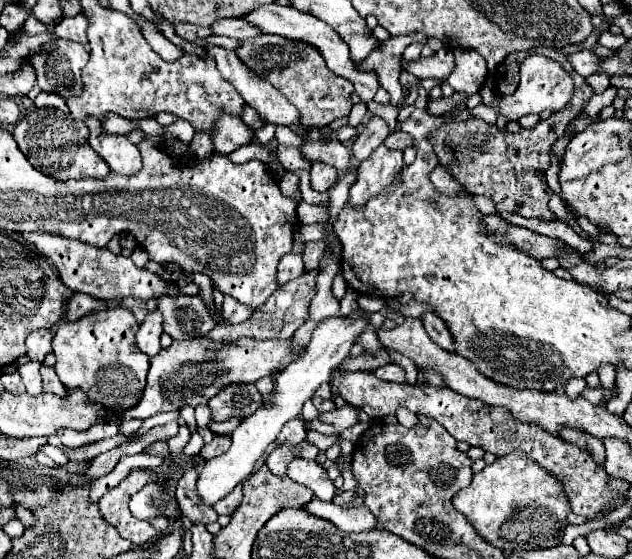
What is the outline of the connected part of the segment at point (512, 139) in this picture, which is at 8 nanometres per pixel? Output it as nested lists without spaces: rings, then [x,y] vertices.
[[[579,73],[573,75],[573,81],[575,93],[569,105],[563,111],[551,115],[549,119],[539,121],[539,125],[533,129],[521,129],[521,133],[503,135],[495,125],[489,125],[481,119],[453,121],[439,127],[431,133],[431,143],[439,161],[449,167],[449,171],[457,177],[461,185],[465,185],[469,193],[489,197],[495,203],[497,211],[553,221],[555,215],[547,207],[549,197],[545,193],[545,181],[539,177],[539,173],[549,167],[551,145],[557,141],[559,135],[563,135],[567,123],[573,117],[581,115],[587,101],[595,93],[587,79]]]

